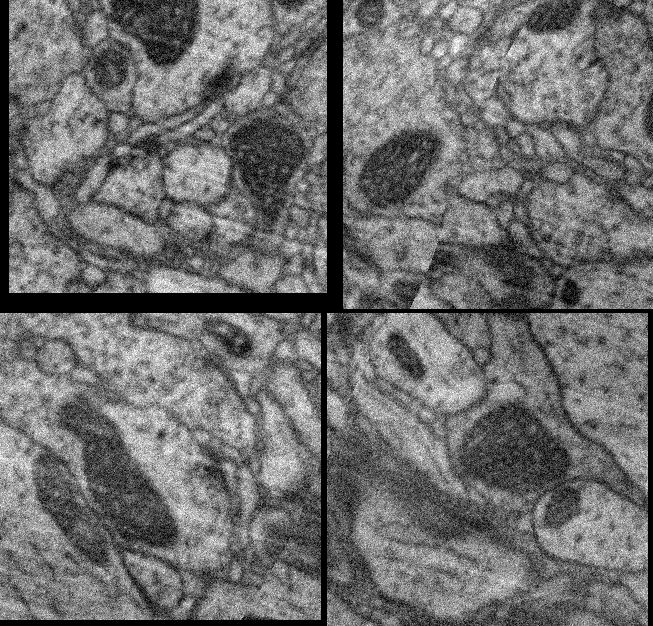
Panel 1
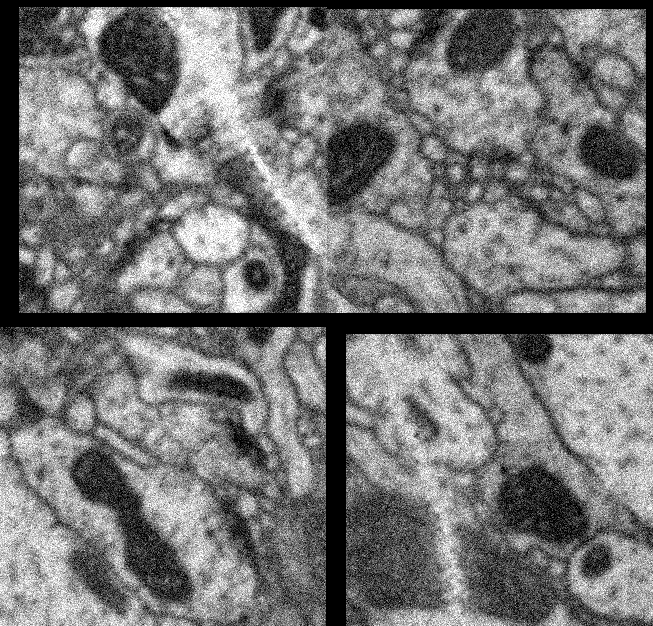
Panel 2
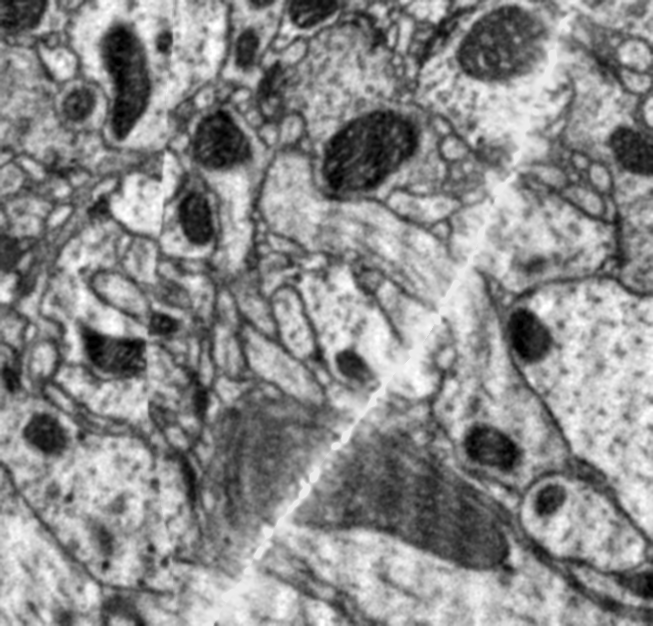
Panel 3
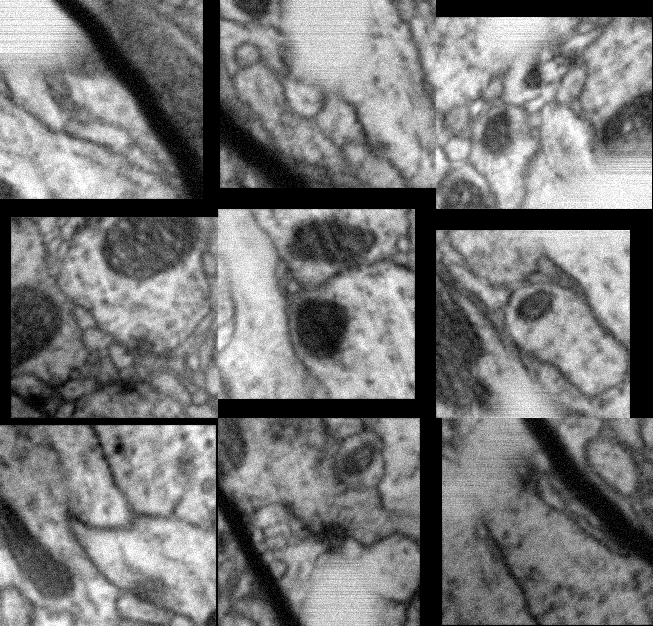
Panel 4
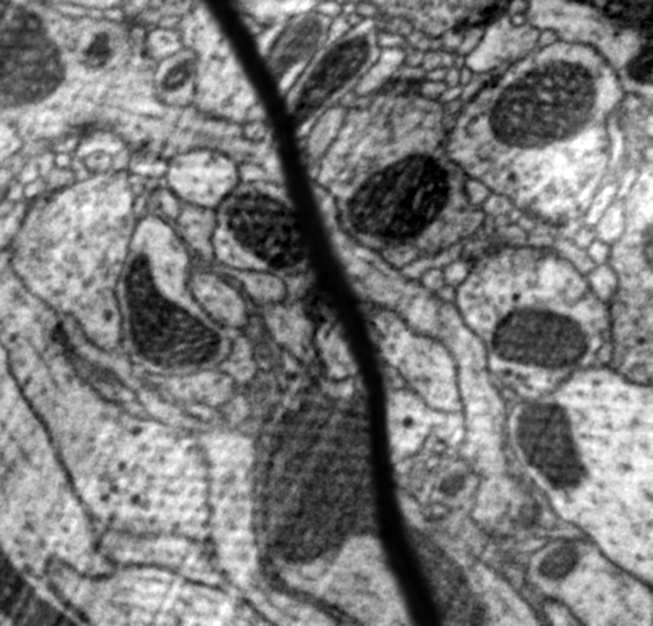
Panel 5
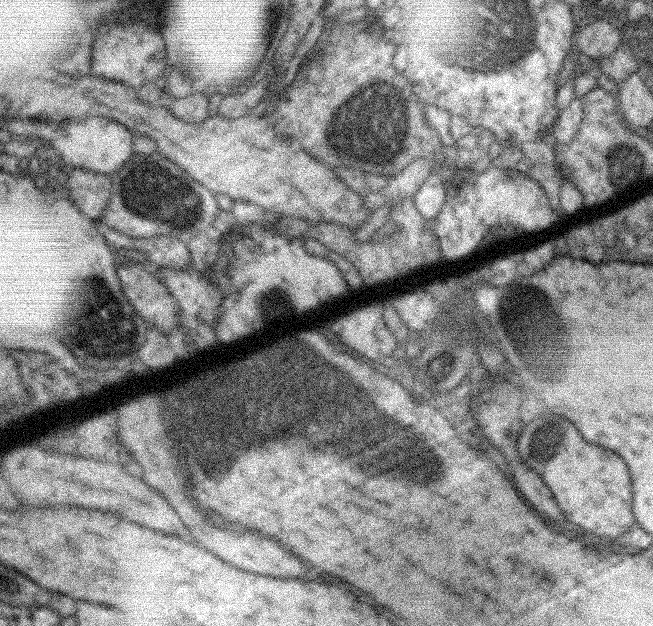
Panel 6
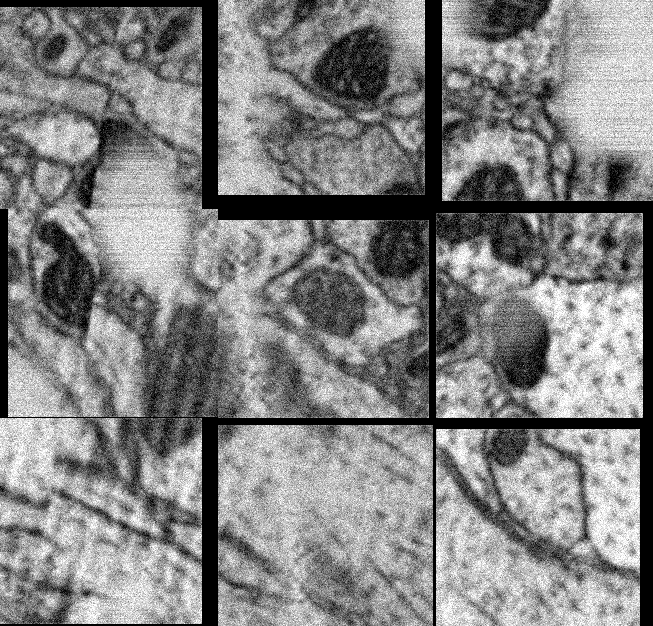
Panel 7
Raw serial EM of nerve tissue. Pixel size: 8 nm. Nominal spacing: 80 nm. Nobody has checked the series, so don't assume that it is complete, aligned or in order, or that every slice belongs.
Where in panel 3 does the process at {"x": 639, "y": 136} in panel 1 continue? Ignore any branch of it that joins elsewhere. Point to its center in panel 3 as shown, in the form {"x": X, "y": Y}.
{"x": 648, "y": 188}

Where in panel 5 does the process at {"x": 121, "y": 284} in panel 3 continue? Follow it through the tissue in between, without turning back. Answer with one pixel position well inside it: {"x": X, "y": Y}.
{"x": 227, "y": 305}

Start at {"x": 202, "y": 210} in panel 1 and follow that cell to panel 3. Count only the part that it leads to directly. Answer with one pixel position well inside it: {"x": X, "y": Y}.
{"x": 144, "y": 263}

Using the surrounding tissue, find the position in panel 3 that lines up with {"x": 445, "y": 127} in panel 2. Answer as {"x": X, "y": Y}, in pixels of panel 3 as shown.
{"x": 457, "y": 126}

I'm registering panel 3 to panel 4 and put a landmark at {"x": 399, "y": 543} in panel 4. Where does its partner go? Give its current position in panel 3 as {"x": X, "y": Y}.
{"x": 138, "y": 170}

